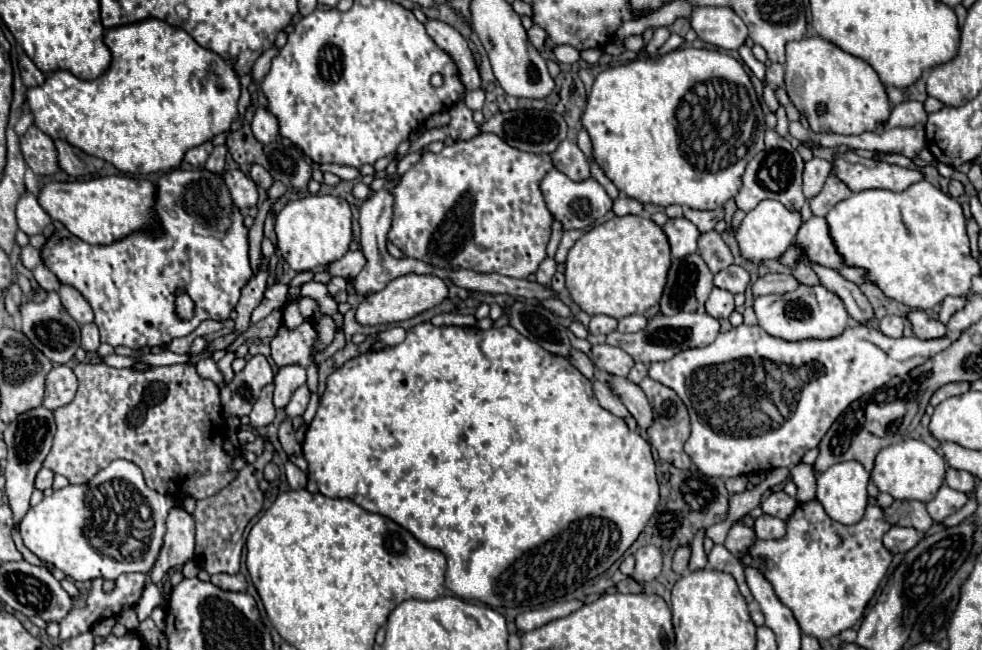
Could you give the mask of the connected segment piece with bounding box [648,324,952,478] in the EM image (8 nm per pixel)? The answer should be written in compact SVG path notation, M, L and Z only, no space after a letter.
M856 324L856 326L848 326L842 334L834 336L834 338L826 338L826 340L818 340L818 338L806 338L806 340L796 340L796 342L788 342L788 340L782 340L782 338L774 338L770 336L768 332L764 332L760 326L738 326L738 328L732 328L728 332L720 332L718 338L708 344L708 346L702 346L702 348L688 348L688 350L682 350L678 352L672 360L666 360L666 362L652 362L648 366L648 376L668 388L672 388L678 398L686 404L688 408L688 414L690 414L690 424L692 424L692 432L690 432L690 438L686 440L686 454L690 456L690 460L698 466L698 470L704 474L704 476L718 476L718 478L730 478L730 476L748 476L752 472L768 472L772 468L792 468L810 448L816 448L822 440L822 436L828 432L828 428L832 426L832 422L850 406L850 402L858 400L862 394L868 394L876 388L880 388L882 384L886 384L890 378L894 376L902 376L906 372L910 372L912 368L924 364L930 356L934 356L936 352L942 352L946 350L948 346L952 344L950 336L942 336L942 338L932 338L932 340L922 340L922 338L916 338L916 336L910 336L910 338L888 338L884 336L880 330L872 328L872 326L864 326L864 324Z

